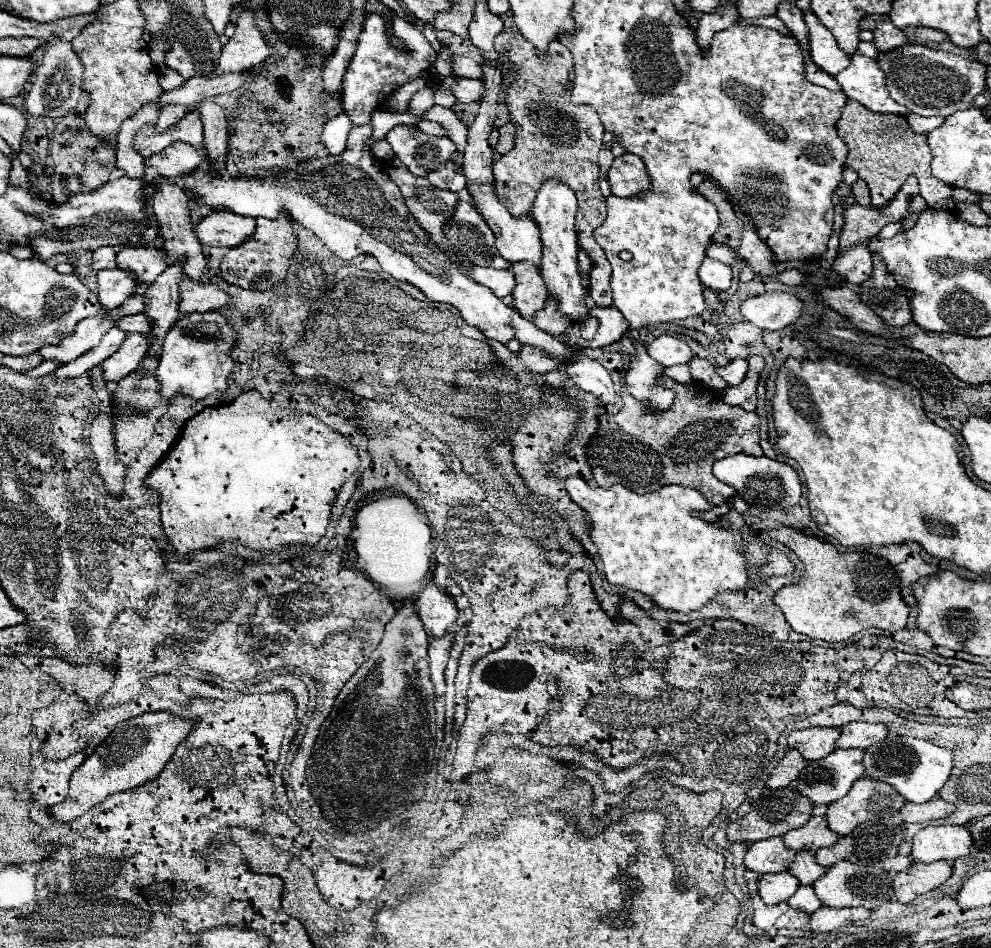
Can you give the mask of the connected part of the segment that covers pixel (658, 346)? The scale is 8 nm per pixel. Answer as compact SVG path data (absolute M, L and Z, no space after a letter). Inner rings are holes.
M673 336L655 338L651 344L647 344L647 352L655 362L665 364L665 368L677 364L689 364L693 358L691 348L683 340Z

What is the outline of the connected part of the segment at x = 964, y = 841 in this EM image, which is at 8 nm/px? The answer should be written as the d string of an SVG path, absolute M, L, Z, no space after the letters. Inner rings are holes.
M925 826L913 836L913 862L957 860L969 854L971 834L965 826Z

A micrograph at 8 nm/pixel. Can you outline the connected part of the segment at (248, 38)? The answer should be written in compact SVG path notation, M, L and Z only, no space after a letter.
M243 12L237 18L237 28L233 38L223 46L219 64L211 72L217 74L251 74L269 54L269 46L263 40L257 24L253 22L251 12Z

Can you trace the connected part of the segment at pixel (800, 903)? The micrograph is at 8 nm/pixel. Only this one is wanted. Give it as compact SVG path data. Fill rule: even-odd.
M801 886L789 900L787 904L795 910L801 910L805 914L813 914L815 910L821 908L821 900L815 896L813 888L811 886Z

